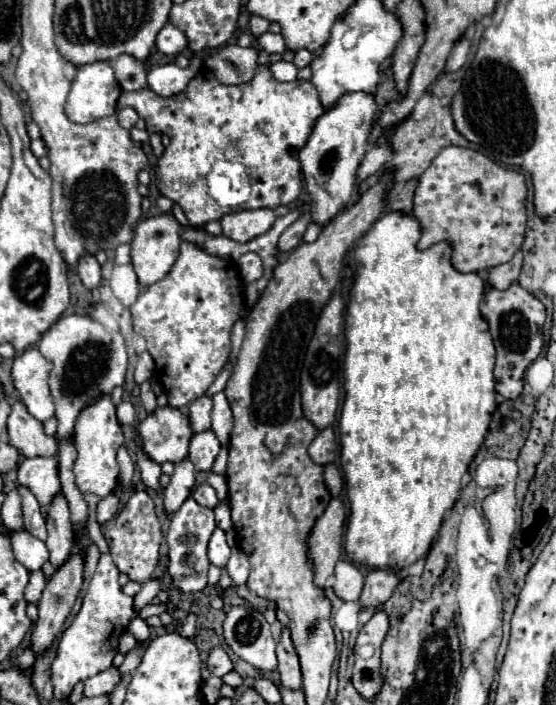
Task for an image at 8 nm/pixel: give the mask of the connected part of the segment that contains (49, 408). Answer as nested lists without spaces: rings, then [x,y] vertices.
[[[33,346],[15,358],[11,372],[21,400],[25,402],[29,414],[35,416],[39,422],[47,422],[49,418],[53,418],[55,412],[47,386],[49,370],[51,362],[43,358],[41,352]]]

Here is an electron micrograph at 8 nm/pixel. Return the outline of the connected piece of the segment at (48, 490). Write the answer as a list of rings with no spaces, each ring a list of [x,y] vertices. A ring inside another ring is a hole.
[[[57,456],[25,458],[19,466],[19,484],[27,486],[37,496],[41,504],[41,514],[47,516],[53,498],[61,494],[59,458]]]

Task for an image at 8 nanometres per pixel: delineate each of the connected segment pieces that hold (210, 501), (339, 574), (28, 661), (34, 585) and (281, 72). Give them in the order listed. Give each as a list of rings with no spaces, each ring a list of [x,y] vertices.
[[[207,482],[201,484],[201,486],[197,486],[197,488],[193,490],[193,498],[195,498],[201,506],[205,506],[205,508],[215,508],[215,506],[219,504],[215,490],[213,490]]]
[[[339,562],[335,566],[335,594],[345,600],[345,602],[351,602],[351,600],[359,600],[359,594],[361,594],[361,588],[363,588],[363,574],[359,572],[359,568],[351,562]]]
[[[27,648],[27,650],[17,658],[17,668],[19,668],[21,672],[25,672],[25,670],[31,670],[33,664],[35,664],[35,656],[33,656],[31,648]]]
[[[41,570],[31,572],[29,584],[27,584],[27,588],[25,588],[25,600],[27,600],[27,602],[31,602],[31,604],[39,604],[45,584],[47,584],[47,582],[45,582],[45,576],[43,576],[43,572],[41,572]]]
[[[279,60],[275,64],[269,64],[269,70],[281,82],[291,82],[291,80],[297,78],[297,68],[291,62],[285,62],[285,60]]]

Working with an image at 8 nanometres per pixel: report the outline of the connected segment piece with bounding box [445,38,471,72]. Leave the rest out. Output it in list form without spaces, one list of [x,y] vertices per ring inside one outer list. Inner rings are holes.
[[[461,38],[461,40],[453,46],[453,50],[451,50],[451,54],[449,54],[449,58],[447,58],[447,64],[445,64],[445,70],[447,70],[447,72],[459,70],[459,68],[465,64],[465,60],[467,60],[469,48],[471,48],[471,42],[469,42],[467,38]]]

